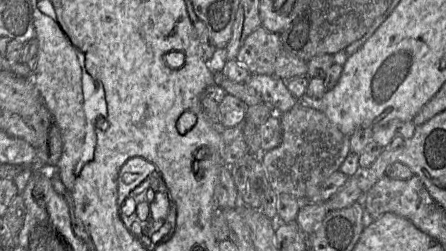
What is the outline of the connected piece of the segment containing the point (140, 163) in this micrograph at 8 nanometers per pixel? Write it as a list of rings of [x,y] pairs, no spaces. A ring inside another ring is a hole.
[[[140,157],[129,159],[119,172],[117,196],[119,208],[123,206],[131,192],[155,172],[156,168],[151,162]]]

